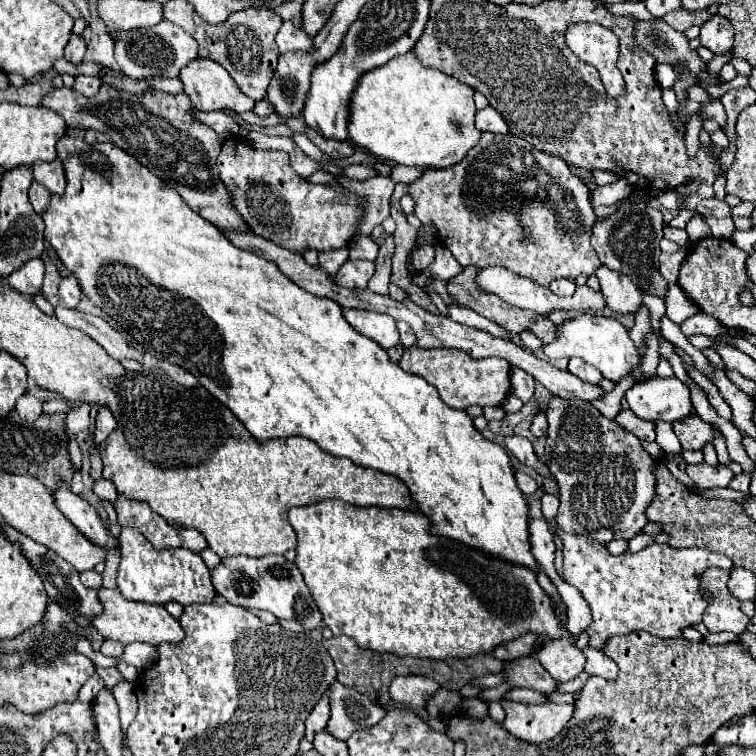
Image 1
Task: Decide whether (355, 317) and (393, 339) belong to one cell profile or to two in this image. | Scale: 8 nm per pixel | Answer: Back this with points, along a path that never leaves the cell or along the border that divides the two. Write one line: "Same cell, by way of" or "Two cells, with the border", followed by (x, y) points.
Same cell, by way of (375, 320)

